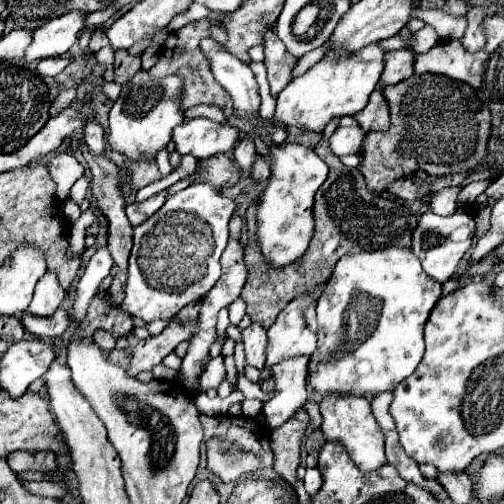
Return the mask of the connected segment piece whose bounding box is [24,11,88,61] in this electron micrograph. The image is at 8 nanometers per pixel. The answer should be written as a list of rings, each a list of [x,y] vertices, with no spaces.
[[[70,11],[38,27],[34,31],[34,43],[26,49],[24,59],[32,61],[32,59],[64,55],[76,43],[76,37],[84,29],[86,15],[88,13],[84,11]]]

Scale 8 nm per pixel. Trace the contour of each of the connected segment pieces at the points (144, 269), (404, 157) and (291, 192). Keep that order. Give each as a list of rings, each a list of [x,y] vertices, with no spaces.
[[[194,183],[174,197],[170,197],[152,219],[134,227],[134,247],[130,253],[128,265],[128,281],[124,285],[124,301],[122,309],[128,315],[136,315],[144,321],[154,319],[172,319],[182,307],[196,301],[200,295],[206,295],[210,287],[220,279],[220,255],[228,241],[228,219],[234,213],[234,201],[218,193],[214,187],[206,183]]]
[[[426,73],[412,75],[396,85],[386,85],[382,93],[390,101],[392,125],[386,133],[366,135],[364,161],[358,167],[370,191],[382,193],[386,183],[416,171],[426,171],[428,175],[474,171],[488,159],[490,113],[466,83]]]
[[[286,143],[284,147],[276,145],[266,159],[270,163],[272,175],[258,209],[258,241],[268,263],[274,267],[284,267],[298,259],[310,243],[314,231],[314,193],[326,181],[328,167],[310,147],[304,147],[300,143]]]

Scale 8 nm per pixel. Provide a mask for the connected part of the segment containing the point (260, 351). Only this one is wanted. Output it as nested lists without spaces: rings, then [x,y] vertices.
[[[252,323],[242,331],[242,337],[244,337],[246,361],[262,371],[266,365],[266,347],[268,347],[266,329],[260,323]]]

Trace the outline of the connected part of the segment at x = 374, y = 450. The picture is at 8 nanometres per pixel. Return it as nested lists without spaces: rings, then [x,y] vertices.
[[[328,393],[320,401],[320,415],[322,415],[322,433],[326,441],[340,441],[348,449],[350,457],[362,471],[378,469],[382,463],[386,463],[384,457],[384,433],[380,425],[376,423],[370,401],[362,395],[340,395],[340,393]]]

